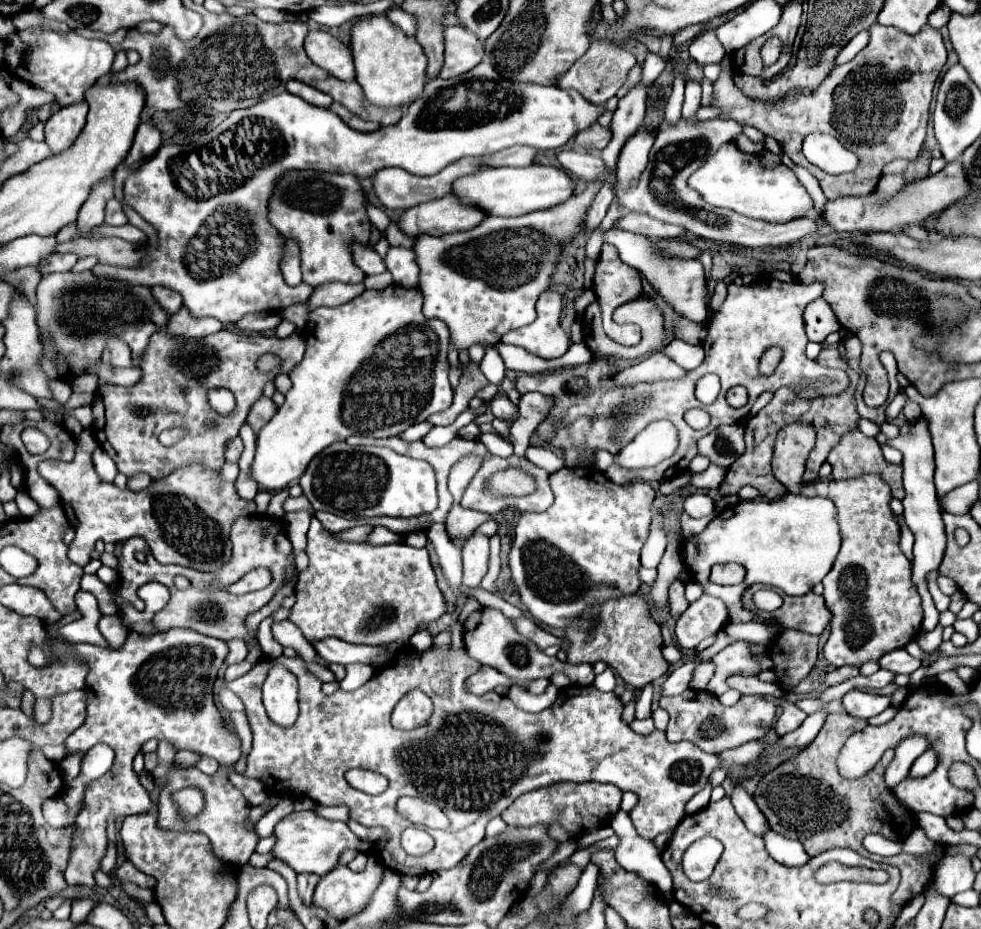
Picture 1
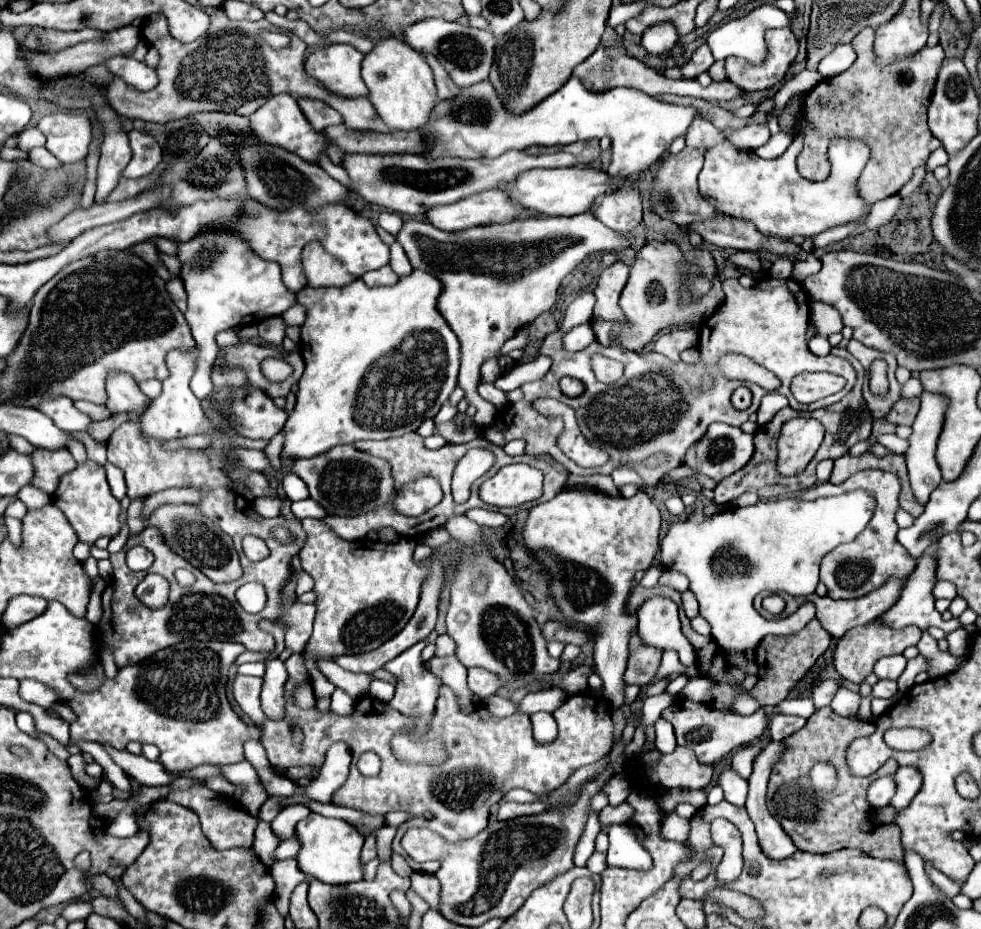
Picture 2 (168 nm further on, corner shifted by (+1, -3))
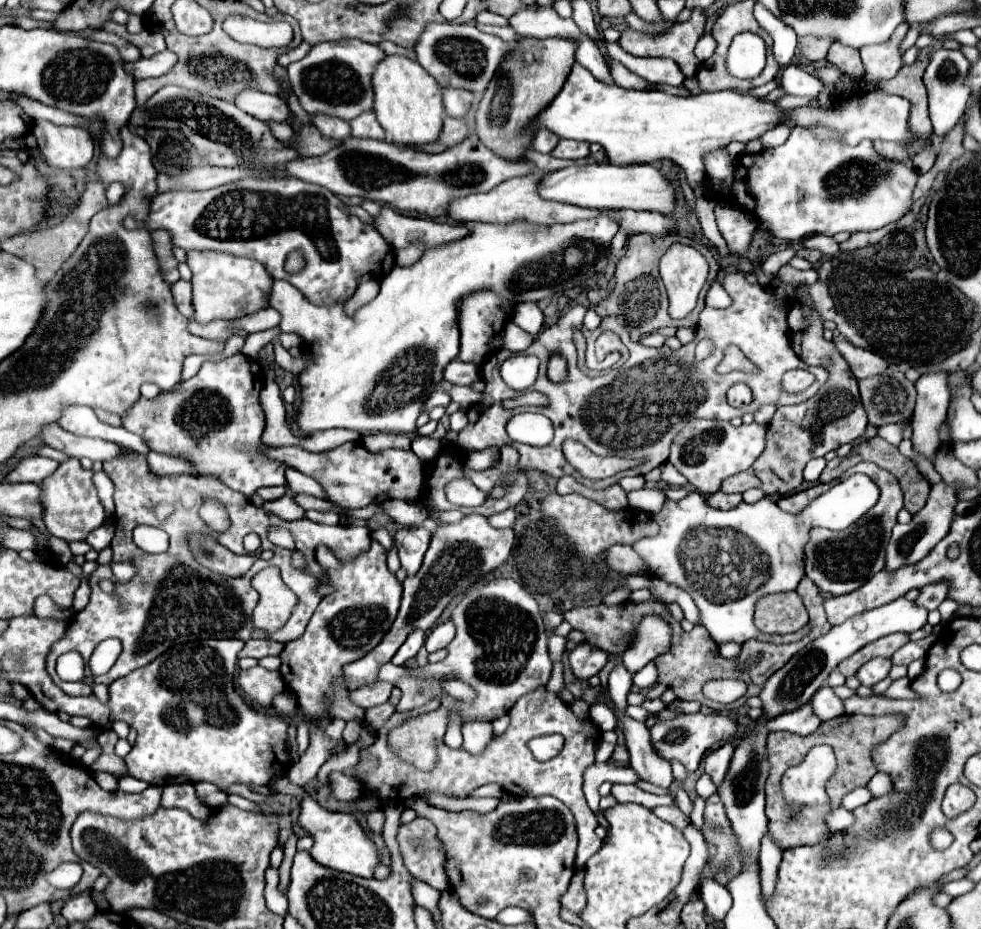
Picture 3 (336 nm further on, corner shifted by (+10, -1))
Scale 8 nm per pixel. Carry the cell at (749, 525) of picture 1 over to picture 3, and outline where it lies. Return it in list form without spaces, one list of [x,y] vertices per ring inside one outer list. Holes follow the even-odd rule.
[[[852,474],[850,478],[834,484],[828,492],[824,492],[822,496],[812,500],[812,504],[806,506],[802,512],[788,514],[788,512],[780,510],[776,502],[770,502],[770,498],[762,498],[756,504],[740,502],[732,510],[716,510],[716,508],[710,508],[704,502],[700,502],[698,492],[690,492],[686,498],[682,498],[678,502],[672,502],[672,500],[664,502],[664,508],[658,514],[654,514],[654,520],[660,526],[658,536],[638,540],[634,544],[634,550],[644,558],[652,576],[658,576],[670,584],[676,584],[678,588],[684,588],[694,598],[694,602],[700,610],[698,624],[708,630],[708,634],[712,636],[712,640],[716,644],[726,644],[726,642],[744,644],[750,638],[758,638],[758,640],[774,642],[774,644],[794,642],[806,634],[808,626],[804,626],[802,630],[798,630],[794,634],[784,634],[784,636],[782,634],[778,634],[778,636],[764,634],[752,622],[752,614],[754,614],[752,604],[756,604],[758,598],[762,598],[766,594],[796,590],[796,586],[804,578],[804,548],[808,544],[808,534],[814,528],[814,524],[820,526],[818,520],[822,520],[822,518],[818,518],[818,516],[828,516],[828,514],[820,514],[820,512],[830,512],[830,516],[832,516],[830,508],[834,508],[834,530],[846,530],[848,526],[858,522],[874,506],[874,502],[878,502],[878,494],[880,494],[878,486],[866,474]]]

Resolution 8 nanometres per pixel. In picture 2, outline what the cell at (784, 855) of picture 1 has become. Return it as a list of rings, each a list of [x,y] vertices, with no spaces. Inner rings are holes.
[[[771,742],[755,760],[753,774],[749,778],[749,796],[747,796],[747,812],[749,818],[755,824],[761,850],[771,860],[783,860],[793,856],[797,850],[791,838],[783,832],[781,824],[769,814],[765,804],[765,792],[767,792],[767,778],[771,774],[771,766],[779,760],[779,754],[783,750],[781,742]]]

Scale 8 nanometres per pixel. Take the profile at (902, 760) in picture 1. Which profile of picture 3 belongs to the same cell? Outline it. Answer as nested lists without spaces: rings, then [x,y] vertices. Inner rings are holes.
[[[862,786],[862,788],[856,788],[856,790],[852,790],[850,794],[846,794],[842,806],[844,806],[846,810],[854,810],[854,808],[858,808],[858,806],[862,806],[862,804],[868,804],[872,798],[874,798],[874,796],[870,796],[870,790],[868,790],[866,786]]]

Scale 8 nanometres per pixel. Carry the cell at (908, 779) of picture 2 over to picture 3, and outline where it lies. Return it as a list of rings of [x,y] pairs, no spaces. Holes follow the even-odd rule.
[[[878,772],[870,782],[868,782],[868,788],[874,796],[886,796],[890,792],[894,792],[894,780],[890,774],[886,772]]]

